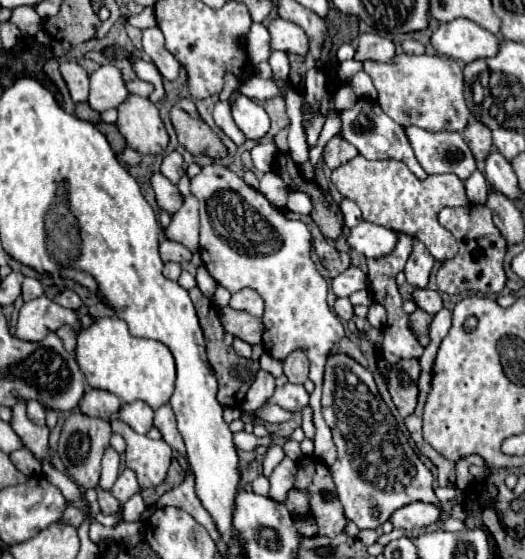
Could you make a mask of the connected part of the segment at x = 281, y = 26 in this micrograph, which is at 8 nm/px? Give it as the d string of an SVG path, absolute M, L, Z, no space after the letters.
M278 17L268 25L268 31L272 37L272 49L296 53L296 55L308 53L308 35L298 25Z

